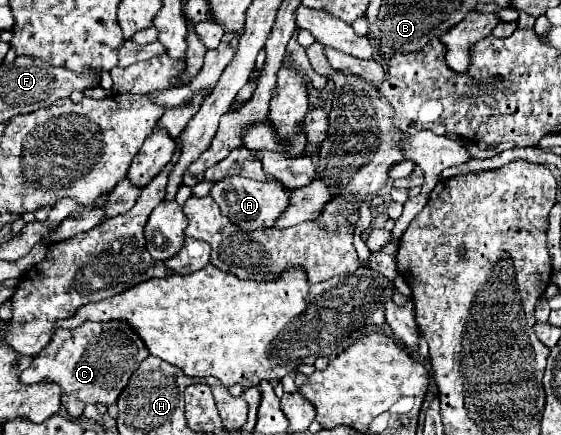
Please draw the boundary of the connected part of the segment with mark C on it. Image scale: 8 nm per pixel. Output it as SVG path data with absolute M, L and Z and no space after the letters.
M85 322L75 330L55 330L51 342L21 374L21 384L57 382L63 390L61 404L71 418L81 418L87 404L115 404L131 374L149 356L141 338L125 322Z

